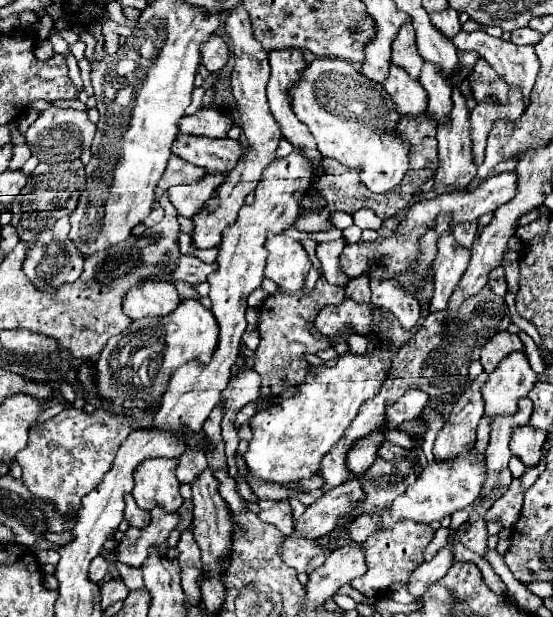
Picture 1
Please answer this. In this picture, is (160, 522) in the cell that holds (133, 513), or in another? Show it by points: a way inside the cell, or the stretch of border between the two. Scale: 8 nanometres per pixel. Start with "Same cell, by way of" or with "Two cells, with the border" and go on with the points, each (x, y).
Two cells, with the border (131, 527), (135, 527), (136, 529), (143, 529), (145, 528), (145, 526), (148, 526), (149, 522), (151, 521), (150, 513)

